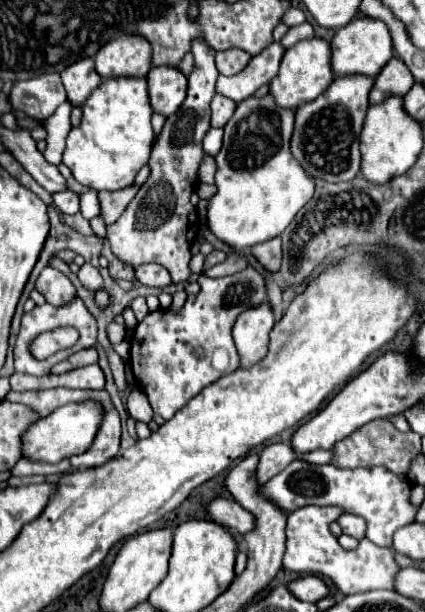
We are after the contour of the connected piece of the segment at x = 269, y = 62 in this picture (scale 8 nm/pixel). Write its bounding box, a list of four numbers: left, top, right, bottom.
[215,42,285,102]

